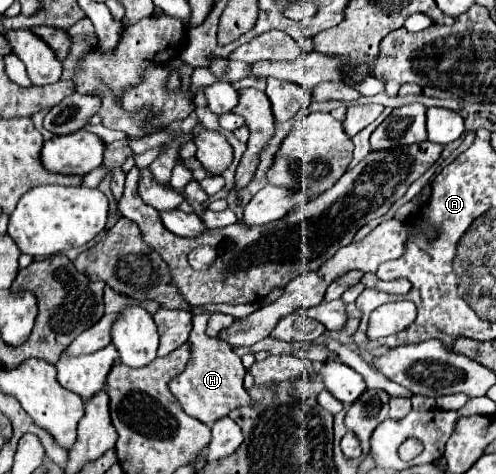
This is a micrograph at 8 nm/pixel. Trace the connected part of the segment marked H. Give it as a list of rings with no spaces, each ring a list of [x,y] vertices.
[[[207,315],[193,317],[193,331],[189,335],[193,359],[189,361],[187,369],[179,377],[173,377],[169,381],[169,389],[179,399],[185,413],[189,413],[191,417],[197,417],[199,421],[205,421],[207,425],[213,425],[213,421],[227,415],[231,409],[251,405],[251,397],[243,387],[243,379],[247,371],[241,359],[235,355],[229,343],[217,337],[209,337],[205,333],[207,319],[209,319]]]

